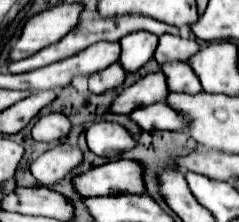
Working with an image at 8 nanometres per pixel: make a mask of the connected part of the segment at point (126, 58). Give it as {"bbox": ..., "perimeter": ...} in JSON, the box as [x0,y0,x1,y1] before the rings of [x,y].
{"bbox":[120,32,158,72],"perimeter":[[[134,32],[130,36],[124,36],[120,44],[122,44],[122,54],[120,54],[122,68],[126,72],[136,72],[154,56],[158,46],[158,36],[148,32]]]}

